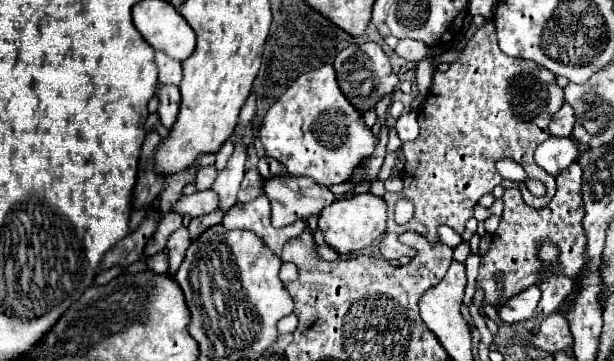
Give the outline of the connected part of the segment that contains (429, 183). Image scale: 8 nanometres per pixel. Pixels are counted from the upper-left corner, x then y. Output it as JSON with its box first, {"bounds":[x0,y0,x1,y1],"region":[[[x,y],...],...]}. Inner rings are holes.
{"bounds":[380,20,564,260],"region":[[[486,20],[482,28],[474,32],[474,36],[468,40],[464,52],[456,62],[450,64],[448,72],[434,72],[430,94],[426,96],[422,104],[422,112],[418,112],[418,122],[420,122],[420,136],[412,144],[402,144],[402,156],[404,156],[404,188],[394,194],[384,194],[384,200],[388,204],[388,228],[386,228],[386,238],[380,242],[380,252],[386,260],[398,260],[400,256],[414,256],[416,252],[399,242],[399,236],[406,230],[424,234],[426,238],[432,238],[432,242],[438,240],[438,226],[446,224],[454,228],[458,234],[464,232],[464,226],[468,218],[472,216],[472,208],[476,202],[492,192],[494,186],[504,186],[504,188],[518,188],[522,192],[522,198],[528,200],[532,208],[542,208],[546,206],[554,192],[556,192],[556,178],[548,174],[544,168],[540,168],[534,160],[534,150],[550,138],[550,118],[562,108],[564,104],[564,90],[556,84],[556,74],[550,70],[506,56],[496,40],[496,26],[492,20]],[[498,158],[514,158],[522,168],[526,170],[526,178],[530,180],[540,180],[546,186],[544,196],[534,196],[526,182],[512,182],[504,180],[496,168],[494,160]],[[398,200],[410,200],[414,204],[414,216],[406,224],[396,224],[394,222],[394,206]]]}

